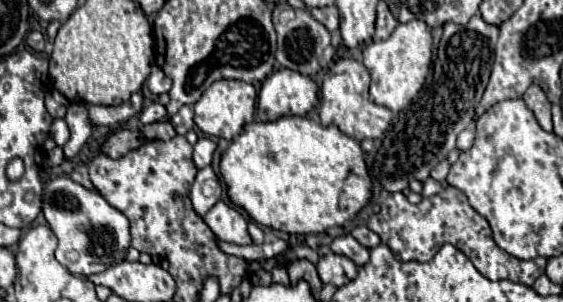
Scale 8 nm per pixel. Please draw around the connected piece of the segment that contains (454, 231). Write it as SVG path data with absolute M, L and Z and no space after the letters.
M453 186L445 188L441 194L423 198L419 204L411 204L403 192L387 194L387 198L381 202L381 210L369 218L367 226L377 232L381 242L387 244L403 262L429 262L443 244L453 244L489 280L511 280L531 286L545 272L545 258L519 260L501 250L491 236L487 220L477 214L469 206L465 194Z

